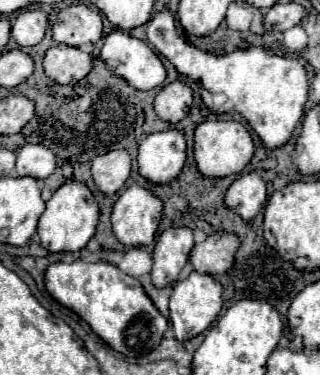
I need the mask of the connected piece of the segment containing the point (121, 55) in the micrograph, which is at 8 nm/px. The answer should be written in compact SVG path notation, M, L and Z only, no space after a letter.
M119 29L105 37L101 59L109 71L139 91L155 89L163 85L167 77L165 67L151 45Z

